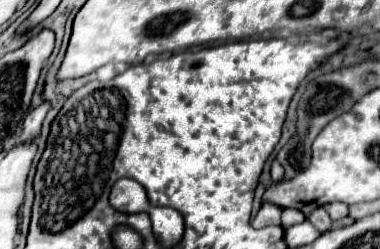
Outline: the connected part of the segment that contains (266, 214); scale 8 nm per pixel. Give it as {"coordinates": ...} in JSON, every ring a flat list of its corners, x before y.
{"coordinates":[[263,205,253,219,253,227,257,229,267,225,281,225,281,209,277,205]]}

